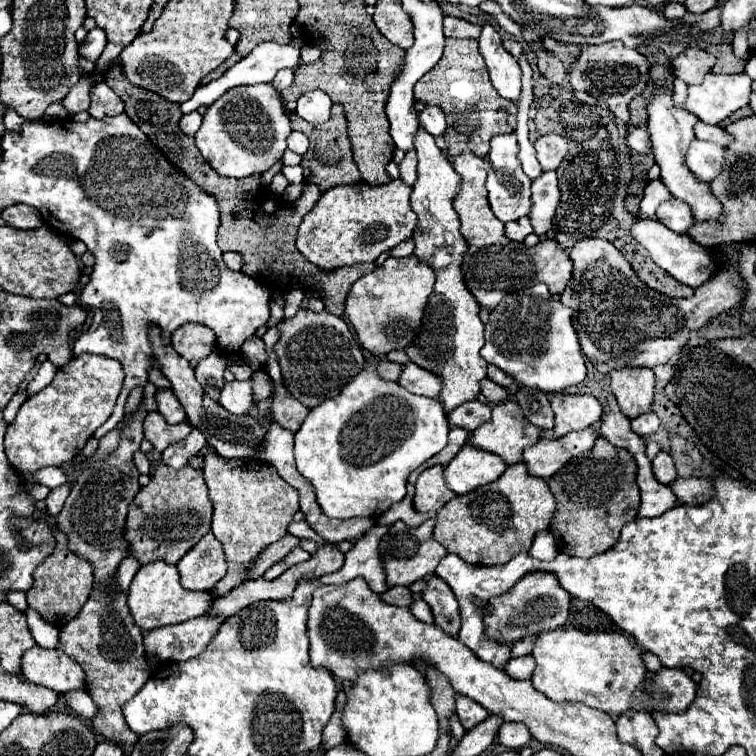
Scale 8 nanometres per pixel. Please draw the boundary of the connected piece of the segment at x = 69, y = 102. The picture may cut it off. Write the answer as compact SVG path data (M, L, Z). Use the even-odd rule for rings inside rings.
M80 81L76 87L70 89L66 99L62 101L62 105L70 111L70 115L86 111L90 107L90 91L96 83L100 83L100 81Z

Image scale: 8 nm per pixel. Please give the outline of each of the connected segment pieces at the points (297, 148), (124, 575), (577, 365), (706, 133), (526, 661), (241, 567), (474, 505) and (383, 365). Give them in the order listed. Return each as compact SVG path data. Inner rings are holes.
M292 131L288 137L288 149L298 155L304 155L308 151L308 137L300 131Z
M132 555L126 557L126 559L120 563L118 571L116 571L116 585L118 585L120 589L126 589L126 591L128 591L128 587L130 587L130 583L132 583L132 577L136 575L138 569L140 569L138 559L132 557Z
M544 283L526 289L526 293L512 293L504 297L504 301L490 313L482 357L486 359L486 363L500 367L510 377L514 377L516 383L528 387L540 387L546 393L562 393L566 387L578 385L586 377L586 359L578 335L572 327L572 309L564 307L558 299L554 299Z
M702 121L696 123L694 131L696 131L696 137L698 137L698 139L714 141L714 143L718 143L718 145L722 145L722 147L728 147L728 145L734 141L726 129L718 127L718 125L706 125L706 123L702 123Z
M526 655L526 657L510 659L504 671L506 671L512 679L530 679L532 669L534 669L534 657L532 657L532 655Z
M212 447L204 455L202 471L210 489L210 501L214 505L212 533L222 543L228 563L226 575L212 591L214 597L222 597L248 579L246 573L250 565L270 543L282 539L288 533L288 525L298 511L298 493L278 475L272 465L224 459Z
M520 461L520 463L508 465L506 473L496 483L482 485L466 495L456 495L454 499L450 499L438 511L438 517L436 517L438 523L434 527L434 537L438 543L442 543L448 549L448 553L460 555L460 559L464 559L470 565L486 565L486 567L504 565L514 555L526 553L538 531L548 529L552 515L554 515L554 509L556 509L556 501L554 501L552 491L548 489L546 481L530 475L526 469L526 463Z
M384 359L384 361L380 361L380 363L376 365L376 369L378 369L378 373L380 373L384 379L388 379L388 381L398 381L404 365L400 365L400 363L390 363L390 361Z

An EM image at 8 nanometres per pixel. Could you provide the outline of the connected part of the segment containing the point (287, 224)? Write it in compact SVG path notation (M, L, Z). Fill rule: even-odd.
M112 65L106 71L104 81L124 101L126 115L132 119L132 123L136 123L148 135L148 139L166 155L166 159L172 161L172 165L178 171L182 171L188 179L192 179L204 193L212 195L218 201L218 209L220 209L218 247L222 251L236 251L242 255L242 261L244 261L242 273L244 275L262 279L262 281L266 281L266 285L270 289L276 289L282 293L288 293L292 289L300 289L304 293L320 289L322 291L320 297L326 305L326 311L330 311L332 315L340 315L340 317L344 315L344 301L346 301L348 289L352 287L352 283L356 279L360 279L362 275L376 269L376 263L358 263L352 267L338 267L332 271L322 271L302 257L302 253L296 249L296 233L298 233L298 225L300 225L302 217L316 205L316 201L322 195L316 185L306 183L300 199L286 201L284 197L274 195L270 189L262 189L260 175L252 175L246 179L222 177L208 165L208 161L204 161L204 157L200 155L200 151L194 145L194 137L188 137L180 131L178 123L182 119L182 111L180 111L178 103L170 103L168 99L162 99L160 95L156 95L152 91L144 91L144 89L132 85L124 77L120 65ZM268 197L272 197L276 203L276 211L272 215L266 215L264 207L262 207Z

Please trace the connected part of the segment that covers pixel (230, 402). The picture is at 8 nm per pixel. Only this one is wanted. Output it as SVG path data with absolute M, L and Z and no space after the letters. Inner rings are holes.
M252 379L246 381L232 381L226 383L220 393L220 405L234 415L248 415L254 407L254 393L252 393Z

